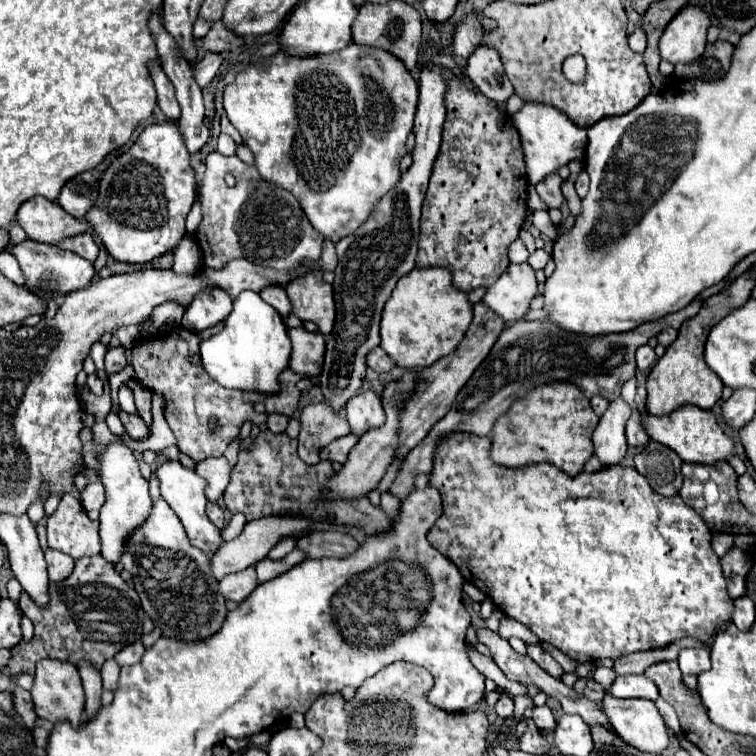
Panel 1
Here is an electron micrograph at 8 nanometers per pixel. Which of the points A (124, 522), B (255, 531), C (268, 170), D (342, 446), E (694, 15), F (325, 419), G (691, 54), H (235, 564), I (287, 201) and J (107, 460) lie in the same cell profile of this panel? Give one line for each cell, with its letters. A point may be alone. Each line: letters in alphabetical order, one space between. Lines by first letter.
A J
B H
C
D
E G
F
I

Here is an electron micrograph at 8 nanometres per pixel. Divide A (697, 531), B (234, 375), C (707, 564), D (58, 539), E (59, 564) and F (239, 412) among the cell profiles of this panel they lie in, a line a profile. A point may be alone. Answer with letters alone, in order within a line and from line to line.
A C
B
D
E
F

